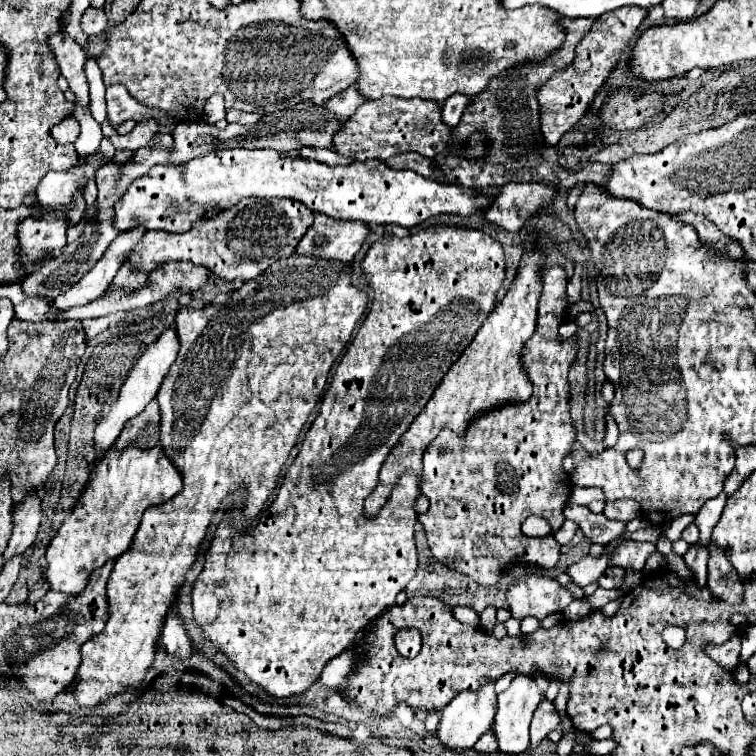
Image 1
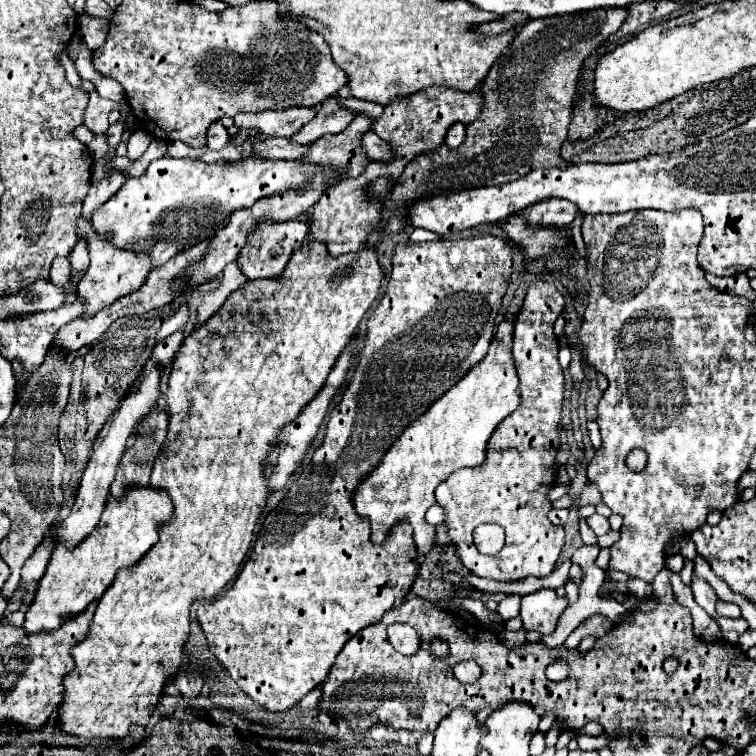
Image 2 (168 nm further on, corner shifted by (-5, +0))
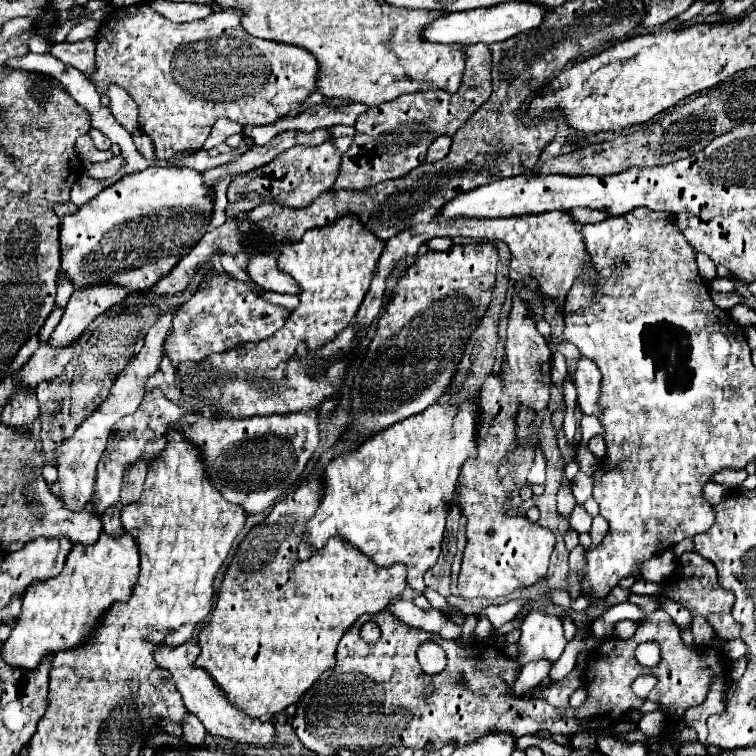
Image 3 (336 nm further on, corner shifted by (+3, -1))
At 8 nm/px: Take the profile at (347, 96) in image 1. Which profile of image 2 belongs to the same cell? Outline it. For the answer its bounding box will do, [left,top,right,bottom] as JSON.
[291,97,355,143]

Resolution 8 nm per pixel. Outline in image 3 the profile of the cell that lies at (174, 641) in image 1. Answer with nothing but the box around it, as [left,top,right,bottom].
[183,712,205,746]

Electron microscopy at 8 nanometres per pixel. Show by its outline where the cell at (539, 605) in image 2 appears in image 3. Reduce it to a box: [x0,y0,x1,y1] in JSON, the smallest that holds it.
[519,610,567,666]

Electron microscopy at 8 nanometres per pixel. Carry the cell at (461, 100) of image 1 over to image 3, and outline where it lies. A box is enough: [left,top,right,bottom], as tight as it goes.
[427,136,451,162]

